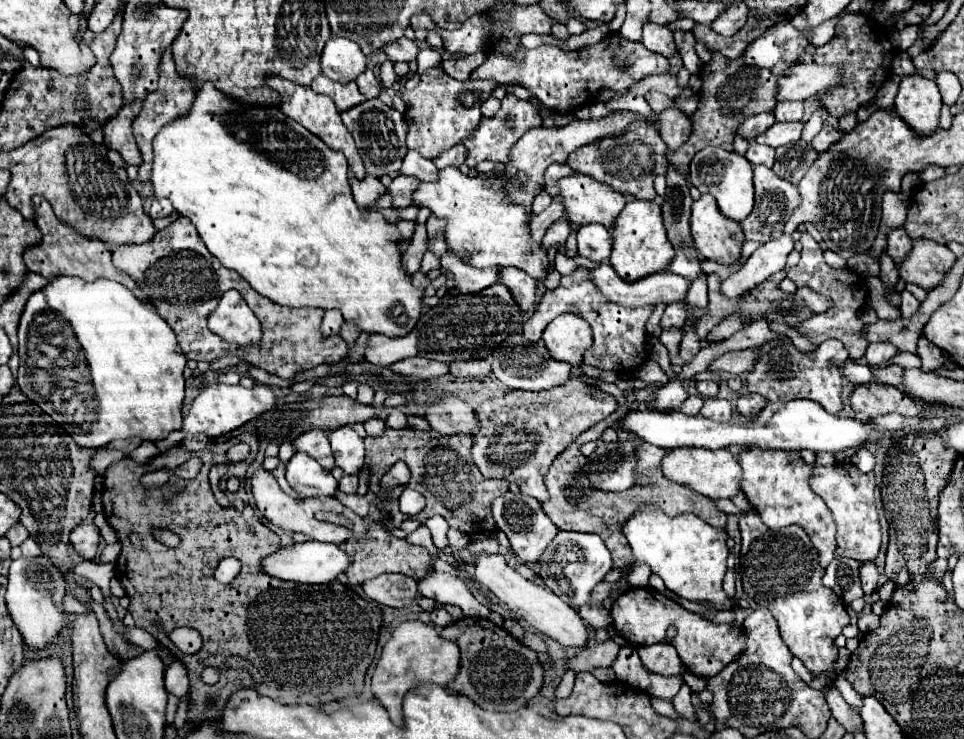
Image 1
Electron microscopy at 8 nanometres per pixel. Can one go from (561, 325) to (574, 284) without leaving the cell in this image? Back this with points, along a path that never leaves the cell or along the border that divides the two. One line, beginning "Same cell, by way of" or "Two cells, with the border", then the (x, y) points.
Two cells, with the border (542, 340), (545, 327), (557, 315), (576, 313), (587, 321), (593, 334), (592, 347), (585, 351), (582, 361)

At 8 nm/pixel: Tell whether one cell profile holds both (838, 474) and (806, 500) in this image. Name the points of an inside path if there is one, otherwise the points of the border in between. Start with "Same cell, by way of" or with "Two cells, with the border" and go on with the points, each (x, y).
Two cells, with the border (814, 466), (810, 482), (811, 489), (823, 499), (833, 514), (838, 543), (836, 556)

